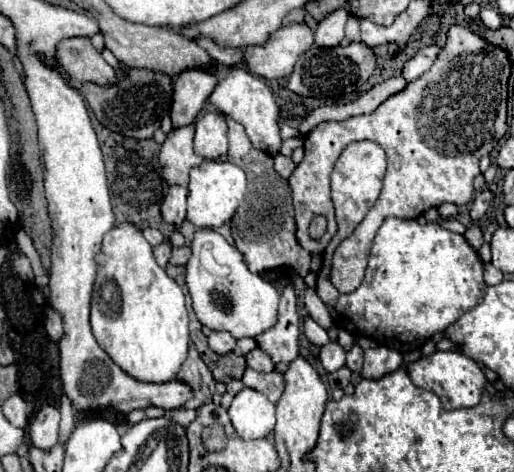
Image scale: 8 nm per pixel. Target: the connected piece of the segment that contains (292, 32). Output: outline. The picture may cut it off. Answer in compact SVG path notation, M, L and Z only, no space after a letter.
M302 25L280 27L264 47L244 49L244 61L248 71L264 79L282 79L292 75L296 59L314 45L314 31Z

